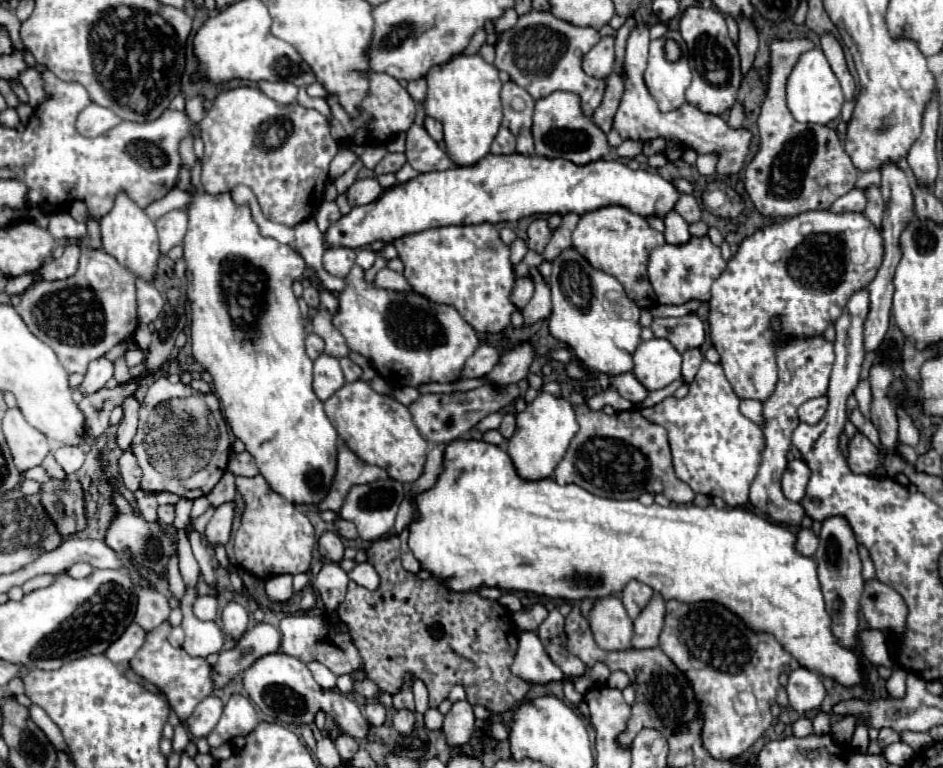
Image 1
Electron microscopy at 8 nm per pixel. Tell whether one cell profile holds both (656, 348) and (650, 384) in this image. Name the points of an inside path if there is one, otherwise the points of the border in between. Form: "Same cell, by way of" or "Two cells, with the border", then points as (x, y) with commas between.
Same cell, by way of (652, 366)

